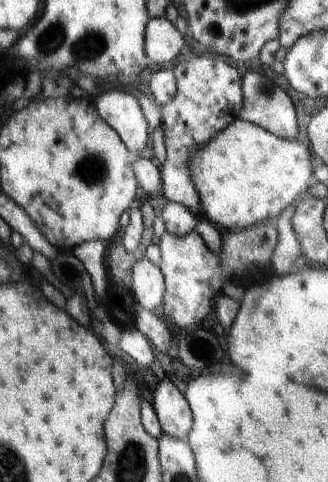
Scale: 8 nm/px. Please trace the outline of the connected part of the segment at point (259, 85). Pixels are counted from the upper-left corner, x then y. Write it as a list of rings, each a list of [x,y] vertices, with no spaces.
[[[243,73],[241,81],[243,106],[239,111],[239,119],[257,125],[268,133],[286,141],[298,140],[298,124],[293,101],[273,80],[259,73]]]

